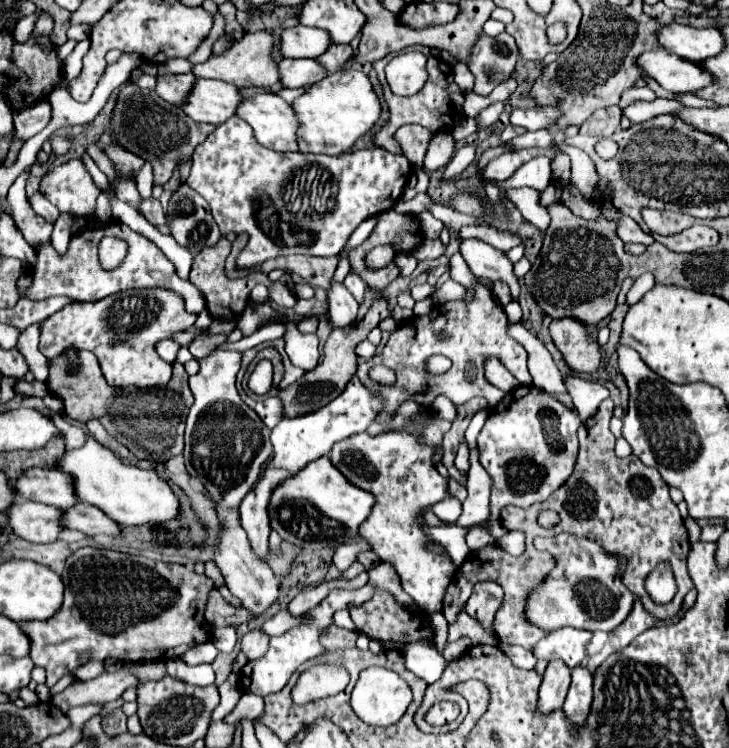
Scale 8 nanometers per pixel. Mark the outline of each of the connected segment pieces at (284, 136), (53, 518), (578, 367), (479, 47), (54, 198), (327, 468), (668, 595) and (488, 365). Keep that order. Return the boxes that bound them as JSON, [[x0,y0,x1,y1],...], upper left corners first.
[[237,92,297,150],[7,500,63,544],[549,318,601,376],[467,32,519,96],[39,160,101,216],[269,456,375,548],[645,562,677,604],[485,358,519,392]]

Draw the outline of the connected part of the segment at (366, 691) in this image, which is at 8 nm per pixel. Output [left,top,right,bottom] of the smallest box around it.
[351,666,413,726]

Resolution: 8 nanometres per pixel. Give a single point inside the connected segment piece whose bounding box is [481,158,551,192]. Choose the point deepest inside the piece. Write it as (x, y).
(535, 173)

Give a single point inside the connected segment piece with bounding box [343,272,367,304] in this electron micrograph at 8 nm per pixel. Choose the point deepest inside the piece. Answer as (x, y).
(354, 284)

